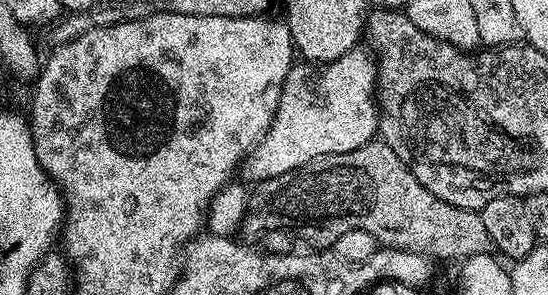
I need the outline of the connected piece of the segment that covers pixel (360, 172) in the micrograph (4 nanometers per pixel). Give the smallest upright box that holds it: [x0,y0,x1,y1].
[240,141,495,261]

